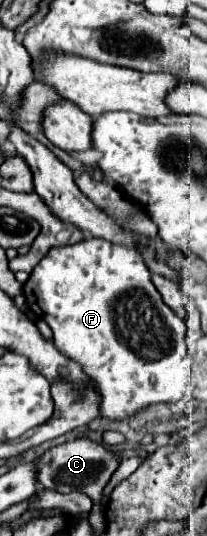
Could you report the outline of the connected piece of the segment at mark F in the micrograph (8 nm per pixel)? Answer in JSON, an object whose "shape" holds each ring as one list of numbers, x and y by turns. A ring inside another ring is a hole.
{"shape":[[86,230,83,234,83,242,51,248,35,266,23,286,27,306,49,324,55,336,55,348,69,360,81,364,89,378,97,380,103,394,103,418,127,420,151,404,175,402,175,378,191,376,191,362,185,346,185,322,173,310,165,308,139,252,117,248,117,244,109,244,107,240,97,240]]}

